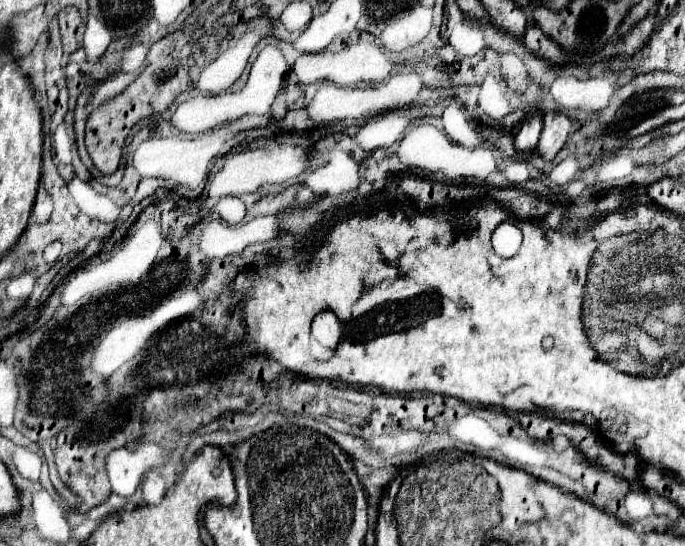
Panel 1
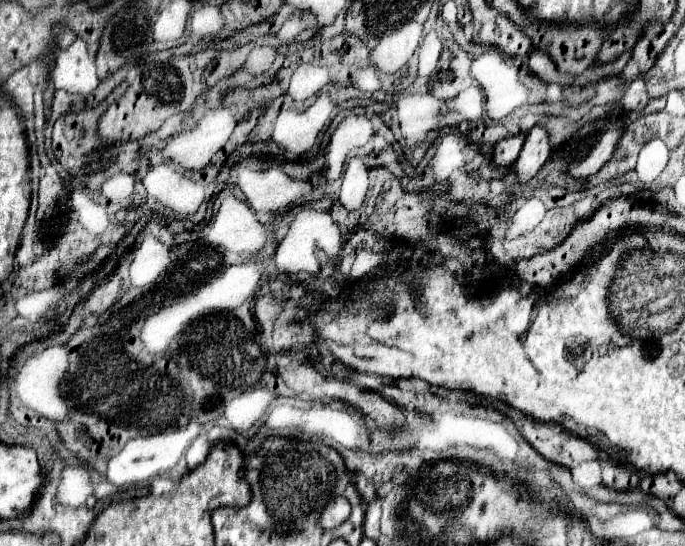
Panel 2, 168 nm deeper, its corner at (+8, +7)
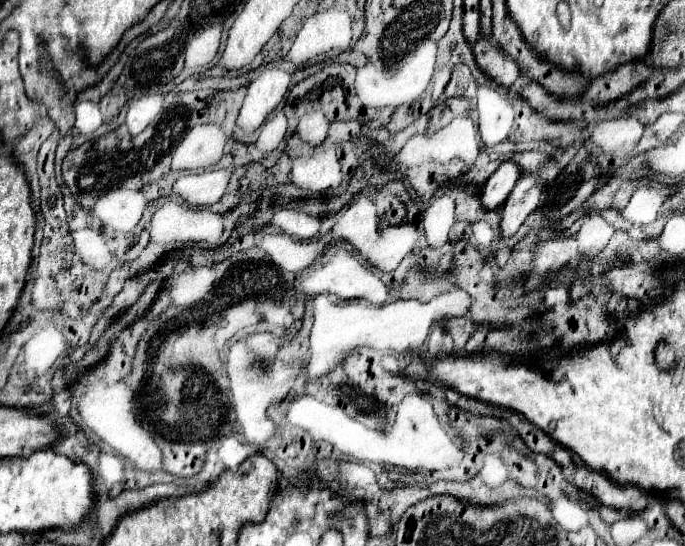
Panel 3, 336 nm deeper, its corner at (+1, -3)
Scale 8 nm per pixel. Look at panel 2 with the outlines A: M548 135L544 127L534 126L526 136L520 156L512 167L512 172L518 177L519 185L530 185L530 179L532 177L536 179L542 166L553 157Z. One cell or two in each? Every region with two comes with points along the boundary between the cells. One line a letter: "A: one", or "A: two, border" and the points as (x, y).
A: one

